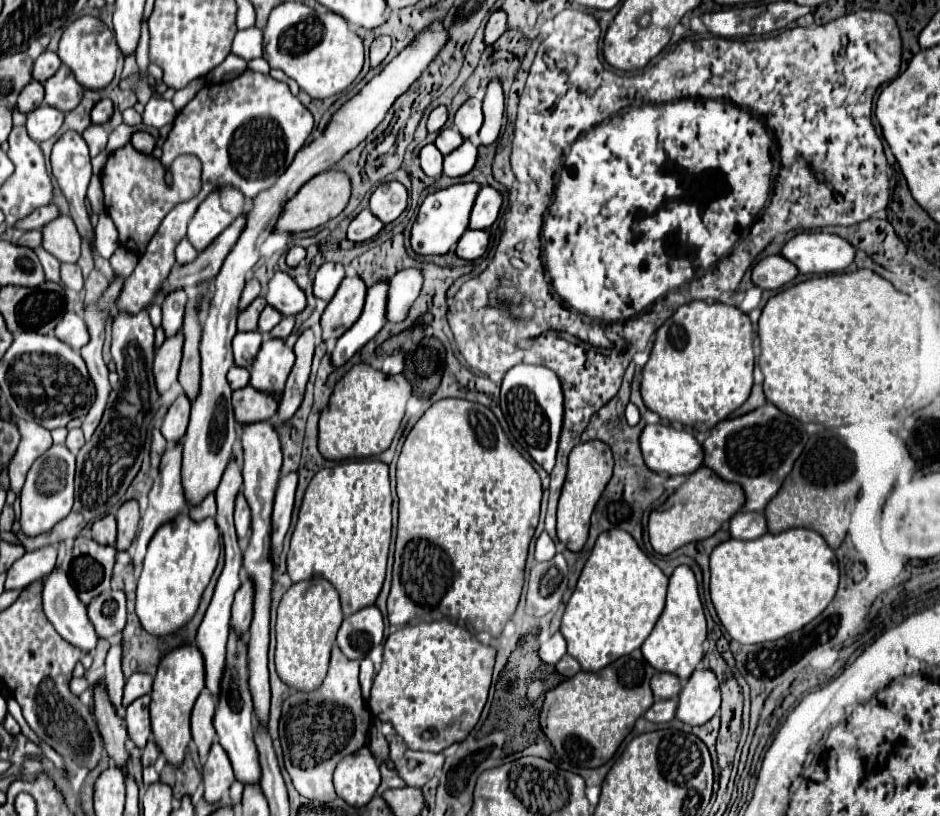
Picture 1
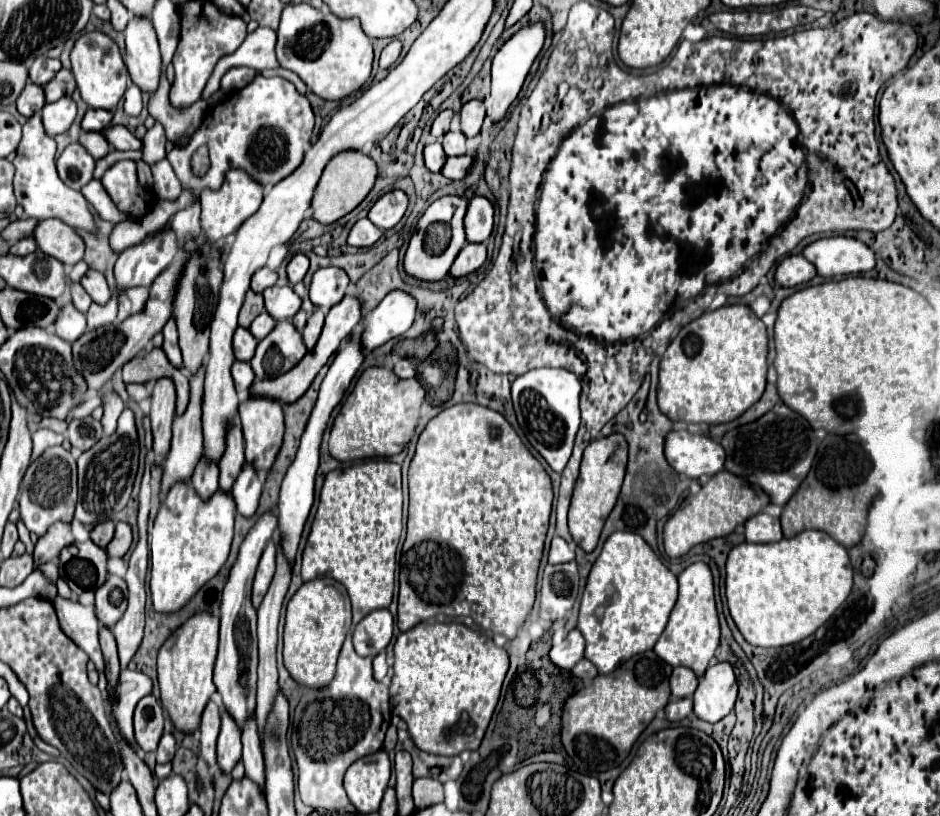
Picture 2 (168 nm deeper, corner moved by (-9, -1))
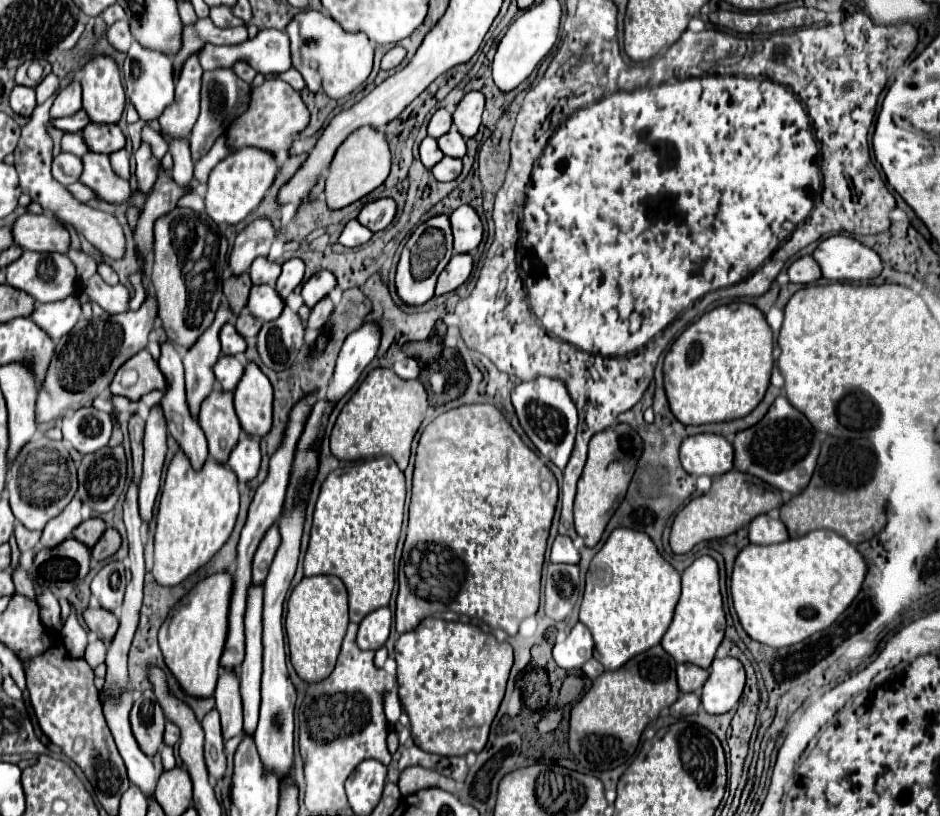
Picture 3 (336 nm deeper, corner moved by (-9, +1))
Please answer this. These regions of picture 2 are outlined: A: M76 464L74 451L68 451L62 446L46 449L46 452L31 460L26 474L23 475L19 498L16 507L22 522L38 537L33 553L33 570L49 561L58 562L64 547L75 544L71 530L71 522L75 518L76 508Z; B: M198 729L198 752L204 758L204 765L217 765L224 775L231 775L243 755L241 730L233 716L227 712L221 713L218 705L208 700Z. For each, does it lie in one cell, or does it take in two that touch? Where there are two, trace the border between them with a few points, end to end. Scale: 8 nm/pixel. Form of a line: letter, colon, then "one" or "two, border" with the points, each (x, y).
A: two, border (70, 524), (58, 521), (40, 537)
B: two, border (222, 713), (220, 715), (220, 727), (216, 740), (217, 764)

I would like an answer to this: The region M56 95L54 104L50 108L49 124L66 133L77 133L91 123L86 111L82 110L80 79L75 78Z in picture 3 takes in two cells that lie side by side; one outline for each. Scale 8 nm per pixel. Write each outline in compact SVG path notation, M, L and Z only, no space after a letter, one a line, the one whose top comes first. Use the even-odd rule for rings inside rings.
M74 79L69 85L57 92L52 108L50 108L50 118L59 119L74 115L82 110L82 88L81 80Z
M80 110L74 115L68 117L62 117L59 119L50 119L49 124L56 127L66 133L77 133L81 132L81 129L85 129L86 125L91 123L90 118L87 117L87 113L84 110Z

